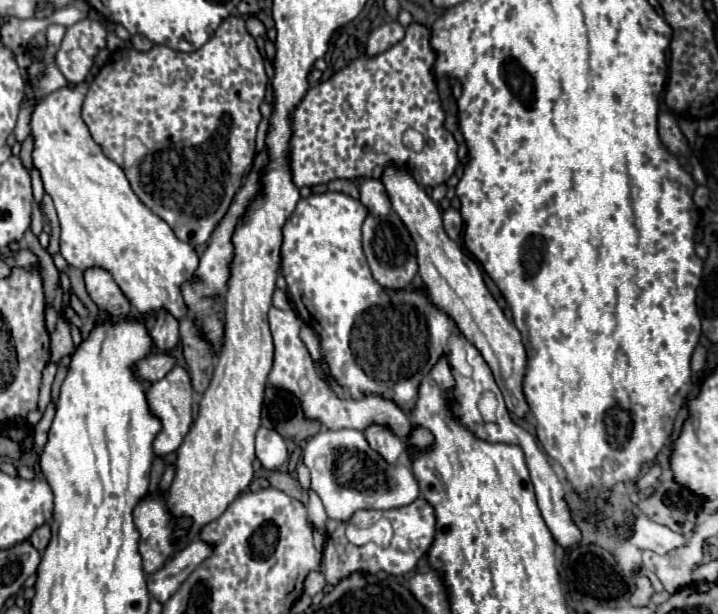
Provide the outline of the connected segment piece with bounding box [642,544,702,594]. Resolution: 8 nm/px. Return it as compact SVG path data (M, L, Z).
M688 544L684 548L672 550L664 556L656 552L644 552L644 568L654 570L654 574L664 584L664 590L674 594L692 584L692 570L702 560L702 548Z

